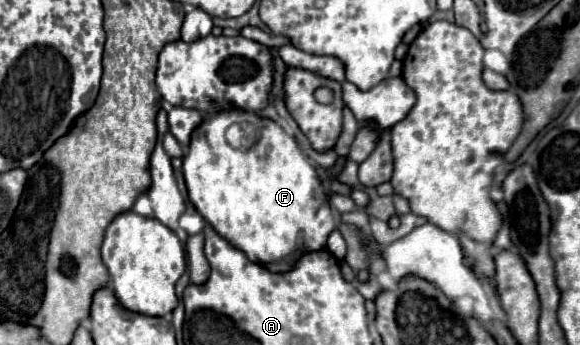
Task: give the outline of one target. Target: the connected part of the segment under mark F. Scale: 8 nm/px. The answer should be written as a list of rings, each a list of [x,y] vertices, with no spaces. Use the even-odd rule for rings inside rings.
[[[221,111],[207,115],[207,119],[191,135],[189,153],[183,157],[183,175],[189,199],[203,219],[233,247],[241,249],[249,261],[267,267],[271,273],[287,273],[303,253],[325,249],[327,237],[335,229],[335,217],[329,209],[329,201],[315,167],[307,161],[291,135],[287,135],[271,119],[257,119],[255,113]],[[237,117],[255,117],[255,121],[261,123],[259,141],[247,151],[233,149],[225,139],[227,127],[237,123]]]

